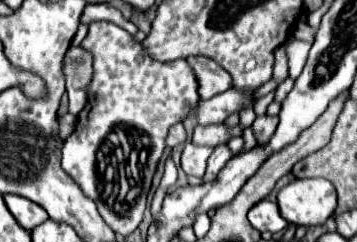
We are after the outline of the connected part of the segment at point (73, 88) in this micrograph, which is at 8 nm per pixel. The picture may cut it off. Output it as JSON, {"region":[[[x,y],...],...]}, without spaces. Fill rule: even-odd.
{"region":[[[71,48],[65,56],[65,78],[69,112],[77,116],[87,103],[86,86],[91,81],[91,56],[87,56],[81,48]]]}

